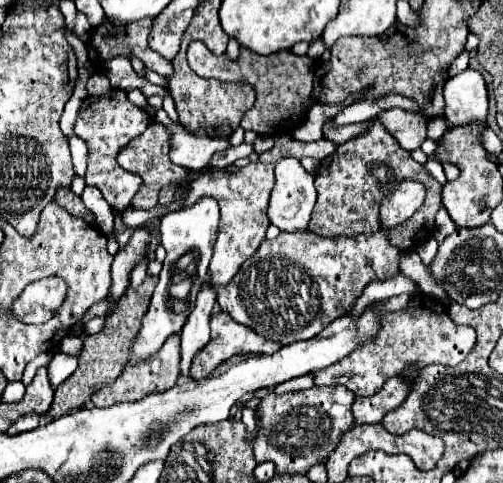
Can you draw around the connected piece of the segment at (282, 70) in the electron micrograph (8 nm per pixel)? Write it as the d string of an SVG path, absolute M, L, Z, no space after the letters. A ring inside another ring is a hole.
M192 42L188 46L188 64L190 68L202 76L202 78L218 78L226 82L248 82L256 90L256 98L260 104L256 108L250 108L242 118L242 128L252 130L260 136L282 136L290 134L308 112L308 102L312 94L312 82L314 82L314 60L308 56L296 56L292 50L280 50L272 56L260 56L250 52L248 48L240 48L240 54L236 60L232 60L226 52L216 56L202 46L202 42Z

